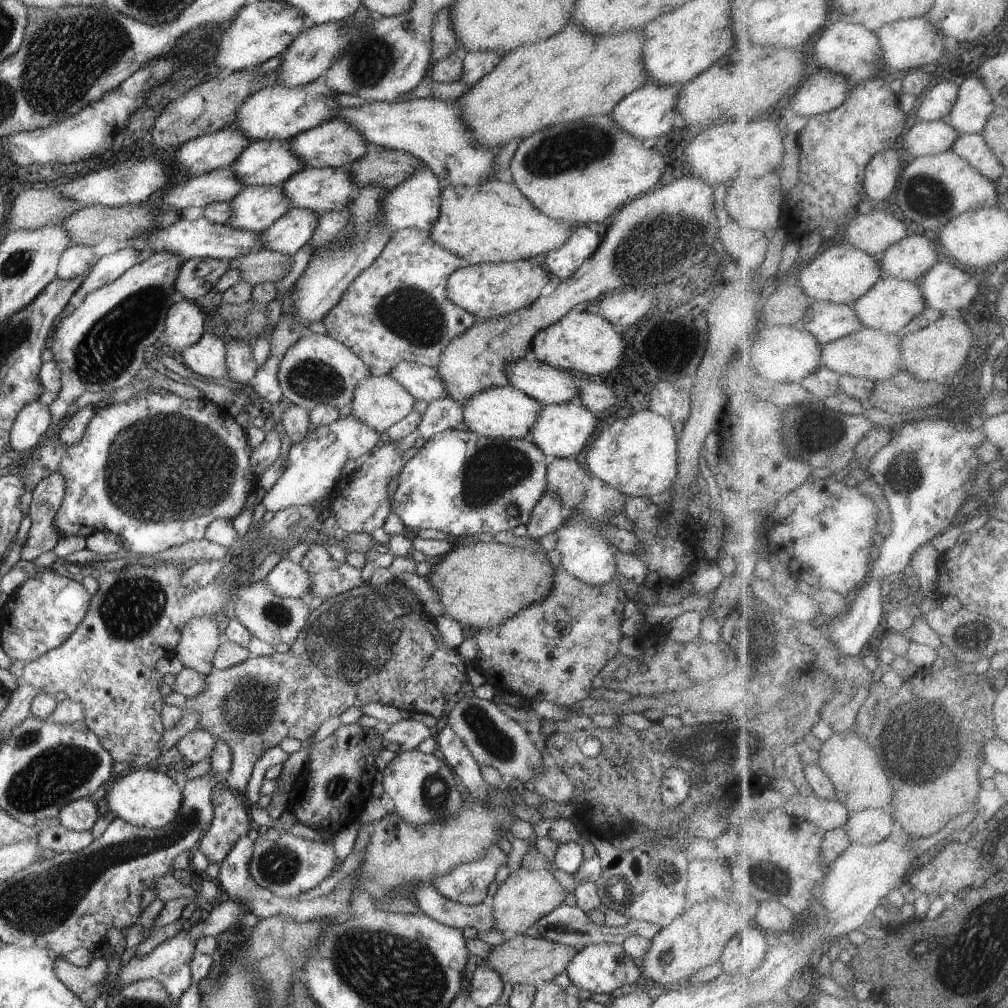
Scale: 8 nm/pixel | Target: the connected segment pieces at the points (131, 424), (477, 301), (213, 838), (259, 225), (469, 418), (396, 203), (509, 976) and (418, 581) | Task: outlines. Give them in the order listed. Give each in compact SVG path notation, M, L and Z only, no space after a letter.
M150 391L145 395L136 395L134 398L123 403L110 403L104 407L97 407L96 414L87 424L84 436L78 444L65 447L64 443L53 435L48 435L42 443L32 452L24 456L13 457L15 473L20 476L25 484L26 490L33 490L45 476L51 472L58 471L65 480L65 495L62 504L58 507L53 526L58 529L60 536L81 536L86 538L96 531L108 531L118 534L124 541L126 549L136 552L139 556L156 556L159 552L165 551L174 545L183 545L188 541L204 539L207 526L216 519L232 521L238 516L244 506L246 499L254 494L258 488L258 478L252 468L251 454L252 447L248 445L247 434L235 421L231 412L204 398L189 399L178 396L168 391Z
M531 259L466 265L455 270L447 280L448 298L460 308L472 313L478 321L498 318L530 306L548 284L545 267Z
M226 786L218 794L213 794L211 803L213 817L208 832L198 842L198 848L209 864L219 865L232 845L248 834L250 816L240 796Z
M248 185L245 186L230 202L233 208L229 222L234 228L263 233L276 220L284 216L293 206L286 196L284 189L279 185Z
M510 384L503 387L488 387L471 396L470 402L463 406L463 420L470 431L479 437L490 437L501 439L529 439L536 417L543 404L520 392Z
M422 164L407 181L385 194L381 200L379 221L389 228L390 236L397 230L405 228L430 231L439 217L441 189L438 177L426 165Z
M524 934L510 935L510 940L495 946L484 962L489 967L496 969L503 982L512 986L517 984L534 985L537 980L552 981L554 977L565 972L570 961L581 948L565 945L540 937L529 937Z
M401 573L395 578L397 583L414 591L426 612L436 618L445 614L438 591L429 583L428 578L417 573Z

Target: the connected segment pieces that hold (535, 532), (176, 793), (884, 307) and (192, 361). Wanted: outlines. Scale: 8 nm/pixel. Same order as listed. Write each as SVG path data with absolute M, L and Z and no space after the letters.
M546 491L534 505L526 524L527 536L532 540L556 532L566 522L567 516L559 494Z
M134 768L112 779L108 787L109 810L116 817L130 824L149 829L161 829L178 816L182 802L182 791L173 773L166 774L152 769Z
M885 275L866 296L855 304L855 308L866 327L899 334L917 316L922 315L928 306L920 282Z
M210 329L196 344L178 352L178 360L198 375L208 378L228 378L229 370L226 366L227 342Z

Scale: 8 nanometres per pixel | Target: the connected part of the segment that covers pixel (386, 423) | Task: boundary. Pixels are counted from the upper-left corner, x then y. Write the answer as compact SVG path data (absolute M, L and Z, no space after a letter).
M370 375L356 385L350 415L384 434L396 421L414 410L416 401L412 393L392 376Z

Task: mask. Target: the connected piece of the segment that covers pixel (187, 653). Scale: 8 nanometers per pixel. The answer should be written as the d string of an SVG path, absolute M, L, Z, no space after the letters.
M196 617L190 619L182 629L180 642L176 645L175 656L184 664L184 668L193 668L202 674L209 675L213 670L213 660L221 645L221 633L212 617Z

